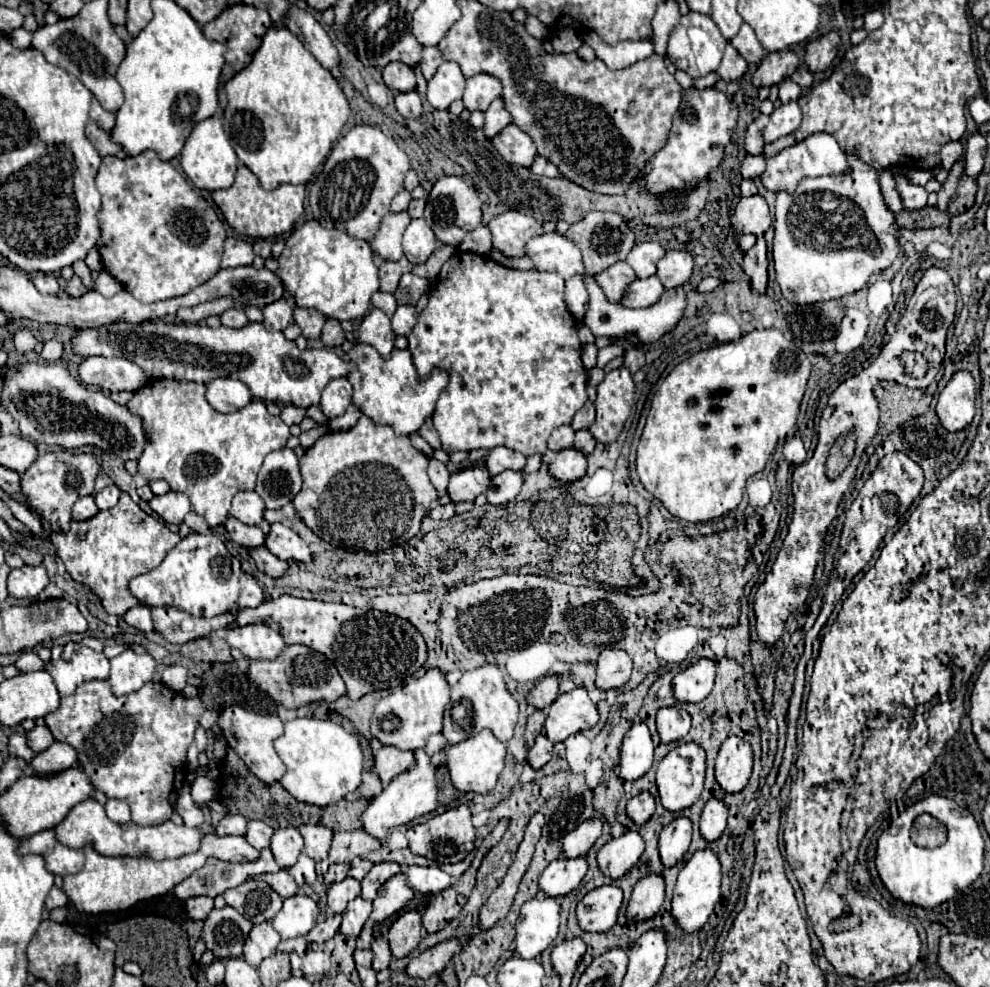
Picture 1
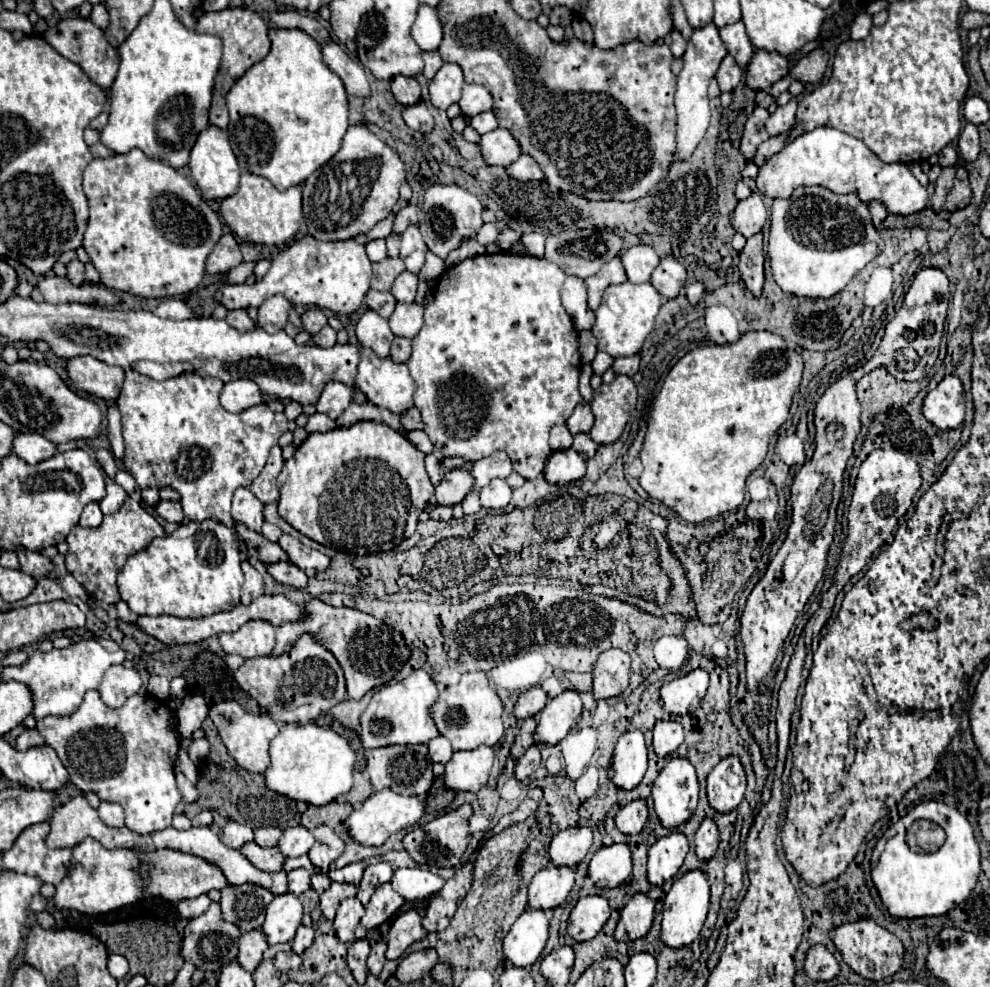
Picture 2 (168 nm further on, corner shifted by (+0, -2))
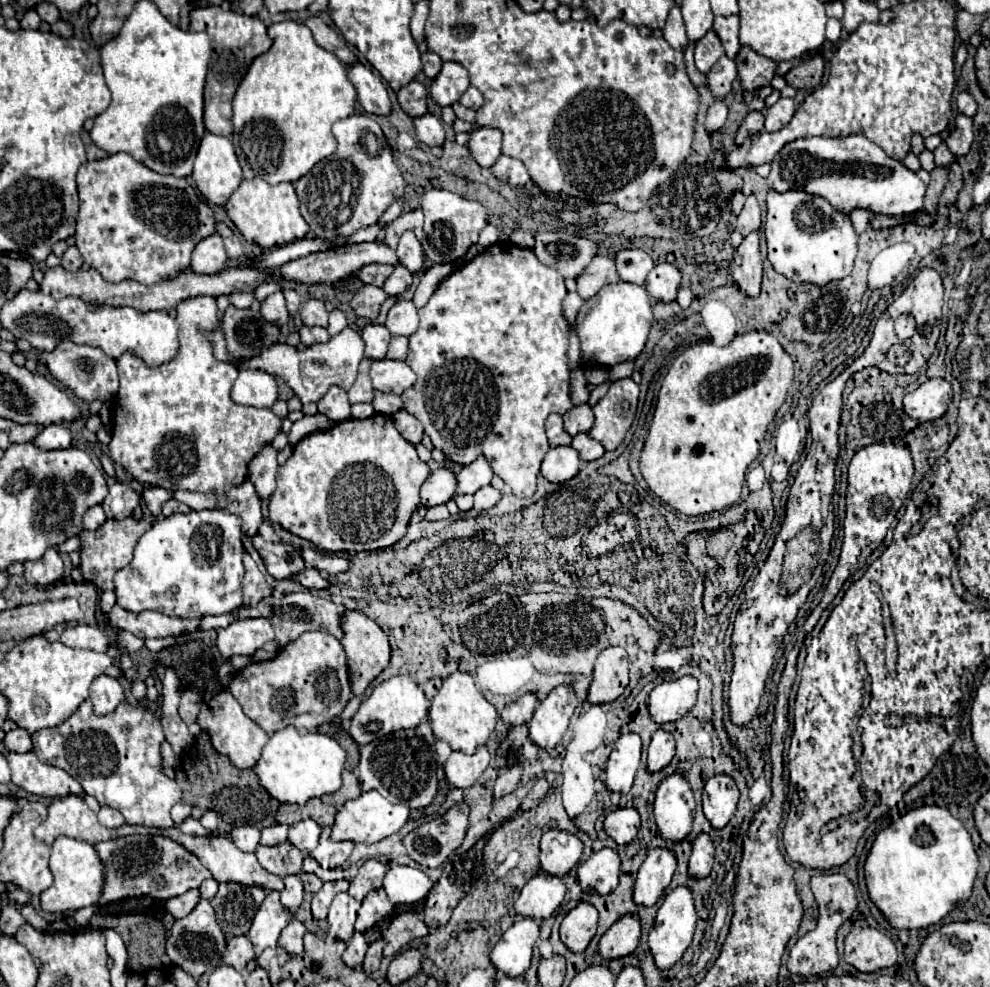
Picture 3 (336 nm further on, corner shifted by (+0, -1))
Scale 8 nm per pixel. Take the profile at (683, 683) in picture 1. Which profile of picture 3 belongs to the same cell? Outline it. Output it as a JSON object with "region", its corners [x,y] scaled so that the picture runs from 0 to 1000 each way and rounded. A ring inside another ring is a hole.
{"region":[[[689,686],[677,692],[669,692],[661,696],[657,702],[657,724],[663,733],[685,730],[691,726],[703,712],[705,704],[705,688],[703,686]]]}

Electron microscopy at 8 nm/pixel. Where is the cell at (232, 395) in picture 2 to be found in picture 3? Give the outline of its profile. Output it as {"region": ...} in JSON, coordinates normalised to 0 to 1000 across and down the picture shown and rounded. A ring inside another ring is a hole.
{"region":[[[242,376],[234,392],[234,406],[255,412],[275,412],[281,404],[279,384],[265,376]]]}

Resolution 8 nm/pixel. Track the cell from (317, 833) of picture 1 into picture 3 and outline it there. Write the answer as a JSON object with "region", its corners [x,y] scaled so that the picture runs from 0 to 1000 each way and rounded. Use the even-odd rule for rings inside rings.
{"region":[[[325,838],[325,846],[323,846],[323,854],[321,858],[313,864],[325,880],[337,880],[341,876],[345,876],[354,864],[356,864],[356,858],[358,854],[356,852],[337,852],[333,848],[335,840],[333,838]]]}

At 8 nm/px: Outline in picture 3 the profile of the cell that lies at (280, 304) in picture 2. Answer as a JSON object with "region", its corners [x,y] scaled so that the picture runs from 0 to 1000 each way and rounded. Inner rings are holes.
{"region":[[[279,295],[275,299],[271,299],[267,305],[265,305],[265,311],[263,311],[263,317],[265,321],[279,329],[279,331],[289,331],[291,327],[291,315],[289,315],[289,303],[287,303],[287,297],[285,295]]]}

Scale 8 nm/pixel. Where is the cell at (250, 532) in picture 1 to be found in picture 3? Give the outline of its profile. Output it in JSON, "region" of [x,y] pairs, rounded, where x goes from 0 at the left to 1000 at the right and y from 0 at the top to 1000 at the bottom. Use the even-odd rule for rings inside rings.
{"region":[[[263,542],[255,544],[255,550],[261,562],[267,568],[269,579],[279,587],[291,587],[299,583],[299,579],[307,576],[307,568],[303,560],[299,560],[297,552],[291,550],[271,550]]]}

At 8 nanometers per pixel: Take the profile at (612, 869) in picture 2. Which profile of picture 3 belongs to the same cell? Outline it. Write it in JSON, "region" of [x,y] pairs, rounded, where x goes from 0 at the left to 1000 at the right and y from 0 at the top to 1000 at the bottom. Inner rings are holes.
{"region":[[[606,860],[594,872],[584,876],[584,895],[592,905],[614,907],[624,899],[626,891],[626,866],[620,860]]]}

